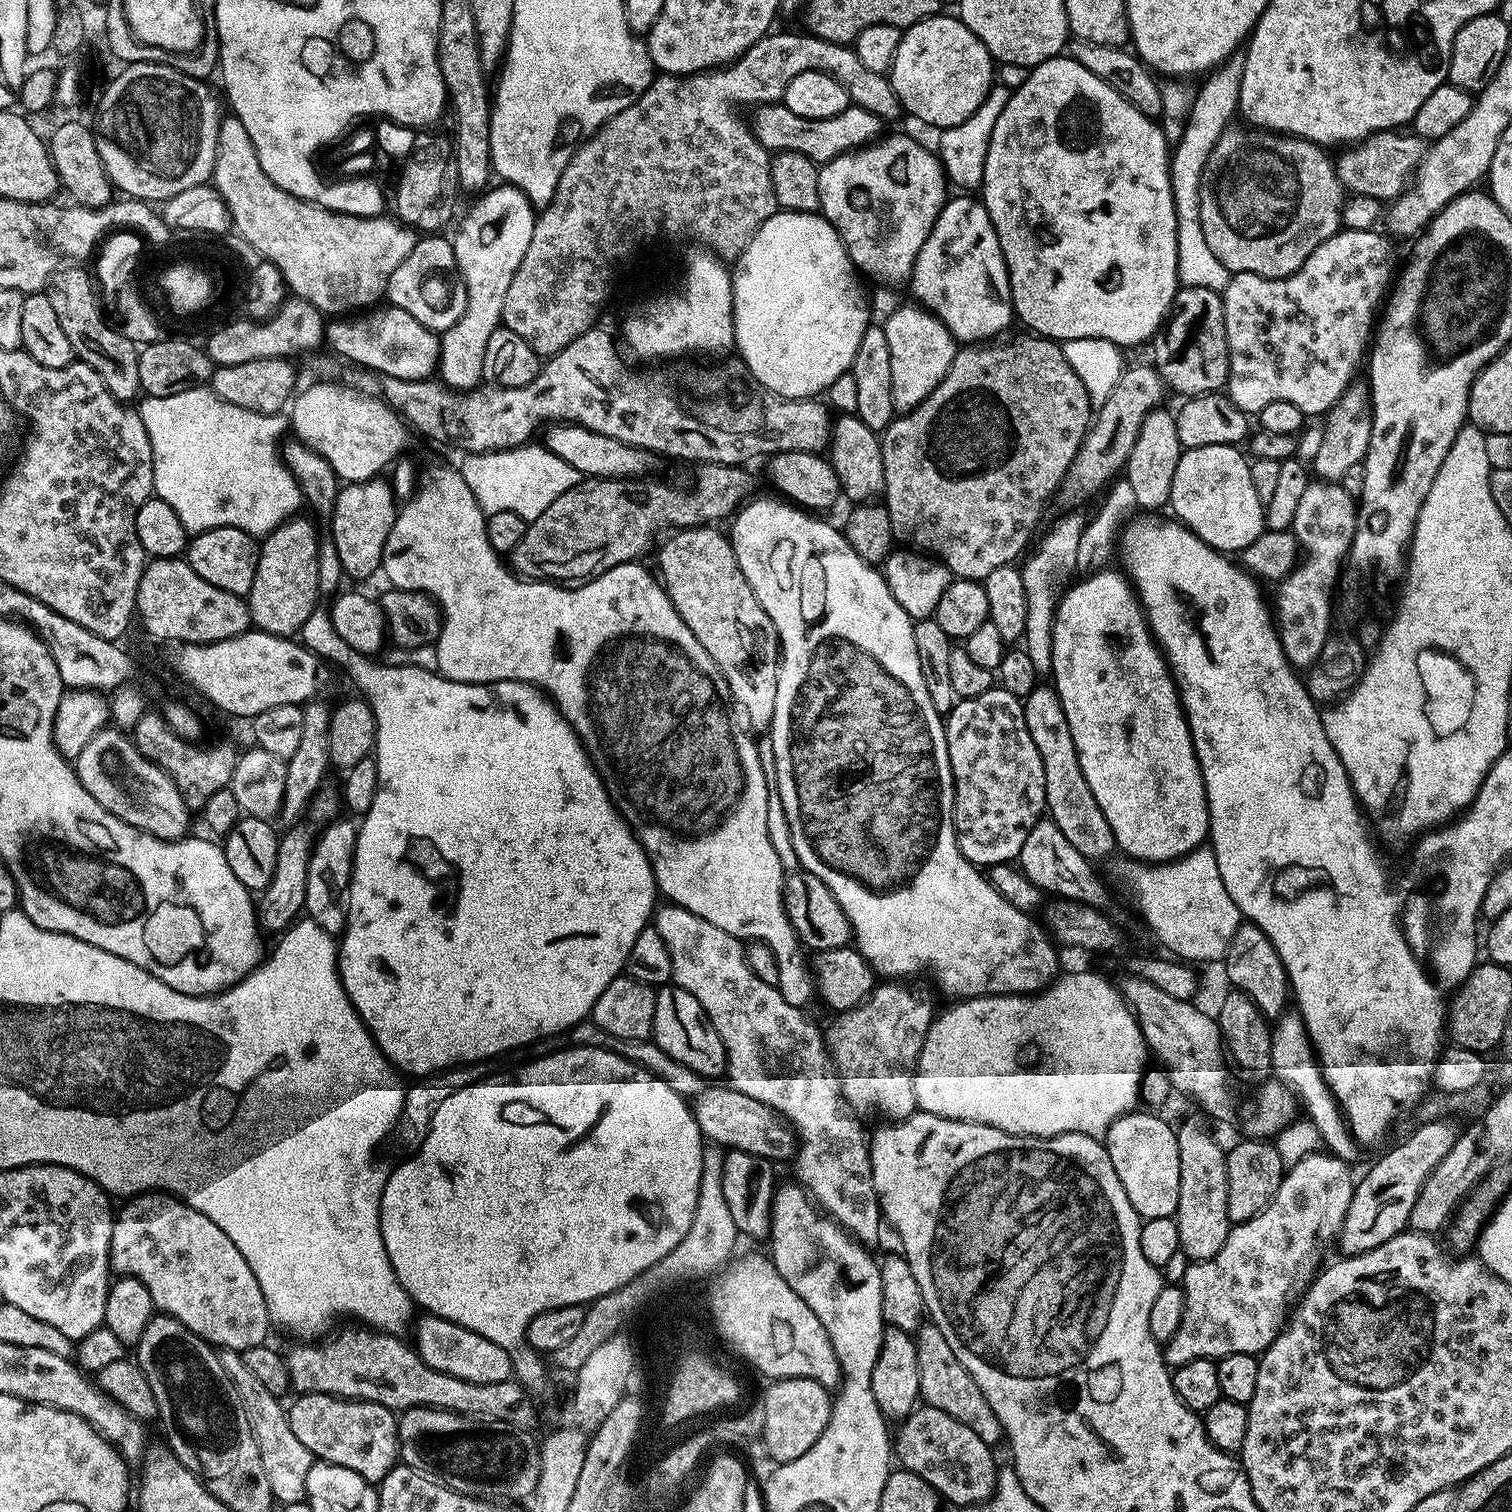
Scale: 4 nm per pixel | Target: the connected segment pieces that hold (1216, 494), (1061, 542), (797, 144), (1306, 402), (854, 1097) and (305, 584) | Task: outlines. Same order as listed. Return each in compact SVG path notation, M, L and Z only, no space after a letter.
M1230 444L1183 449L1168 499L1175 519L1198 534L1202 542L1225 554L1243 552L1254 538L1266 531L1266 505L1258 498L1254 481L1250 479L1249 457L1240 451Z
M1078 514L1060 517L1043 538L1038 550L1022 564L1022 586L1026 597L1026 630L1023 645L1039 677L1051 675L1053 666L1053 618L1062 595L1062 582L1075 573L1078 543L1086 520Z
M765 102L755 109L750 116L750 127L762 147L769 153L801 152L815 164L828 164L842 154L862 148L866 144L881 139L886 128L885 121L879 120L870 110L862 110L855 106L844 108L830 118L802 118L794 114L783 102Z
M1350 229L1343 230L1331 236L1317 246L1314 254L1296 271L1293 276L1286 278L1262 278L1258 274L1246 274L1245 272L1235 273L1229 283L1222 291L1224 301L1224 321L1226 322L1226 342L1228 343L1228 357L1230 358L1230 374L1226 385L1226 395L1243 412L1259 414L1270 402L1294 402L1298 410L1302 410L1305 417L1323 417L1342 398L1348 385L1353 383L1356 367L1361 367L1366 353L1370 348L1370 341L1374 336L1374 325L1378 320L1378 309L1385 303L1386 293L1394 280L1394 268L1392 272L1392 248L1388 245L1387 235L1379 236L1378 231L1373 229Z
M884 982L877 983L876 987L872 989L871 996L864 1001L863 1004L859 1004L856 1008L851 1008L849 1012L839 1013L835 1017L836 1021L829 1026L828 1032L823 1033L824 1043L828 1050L828 1058L832 1062L832 1067L836 1076L840 1080L840 1089L842 1094L846 1098L846 1102L851 1106L853 1111L859 1114L861 1117L867 1118L867 1116L872 1116L877 1112L878 1115L884 1116L885 1121L895 1122L898 1120L904 1120L908 1116L912 1115L913 1112L917 1111L916 1106L916 1095L914 1094L914 1082L916 1081L916 1064L920 1060L920 1055L922 1054L922 1046L926 1042L926 1034L930 1030L934 1017L937 1015L938 1007L932 1001L931 987L928 988L907 988L906 985L900 984L904 982L888 982L892 984L884 984Z
M300 519L287 520L263 537L259 545L260 557L256 563L254 586L250 586L246 597L252 624L259 631L274 636L295 637L321 599L318 586L318 546L321 537L316 534L318 528L311 519Z

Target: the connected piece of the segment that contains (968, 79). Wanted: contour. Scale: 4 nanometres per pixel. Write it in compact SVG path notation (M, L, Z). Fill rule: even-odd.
M944 15L931 16L903 29L890 73L892 88L900 100L901 109L924 124L933 124L936 130L966 122L966 118L970 118L970 114L982 106L986 94L994 87L994 61L986 46L955 15Z

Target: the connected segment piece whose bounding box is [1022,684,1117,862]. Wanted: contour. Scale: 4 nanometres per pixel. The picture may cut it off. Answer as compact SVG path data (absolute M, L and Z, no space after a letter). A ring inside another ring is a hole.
M1048 684L1037 685L1022 703L1026 728L1042 758L1043 780L1046 786L1044 802L1047 815L1069 839L1070 846L1074 846L1088 860L1099 862L1112 852L1115 853L1116 839L1110 829L1110 824L1106 821L1106 816L1098 806L1097 799L1094 798L1093 791L1090 790L1089 783L1085 780L1085 775L1082 774L1077 747L1074 746L1073 734L1070 733L1070 726L1066 722L1066 714L1062 710L1056 689Z

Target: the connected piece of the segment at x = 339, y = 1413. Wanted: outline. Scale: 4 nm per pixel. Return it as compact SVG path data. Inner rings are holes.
M305 1392L295 1397L292 1408L287 1409L290 1430L294 1430L295 1436L306 1446L306 1450L312 1452L317 1461L325 1464L337 1464L346 1466L370 1483L379 1485L386 1478L388 1471L396 1467L398 1463L398 1449L400 1438L398 1435L398 1416L395 1411L378 1402L369 1400L344 1400L340 1396L330 1394L318 1394L317 1392Z

